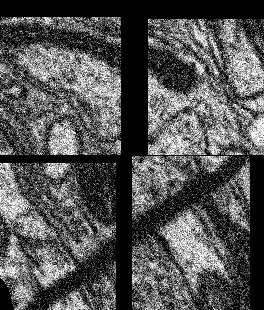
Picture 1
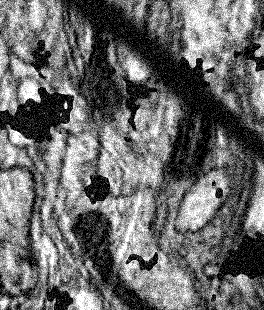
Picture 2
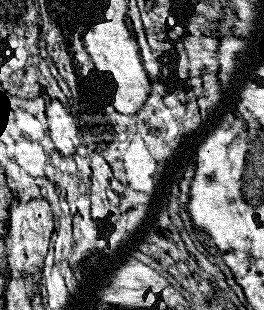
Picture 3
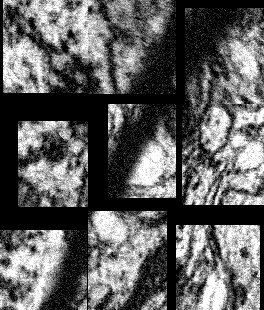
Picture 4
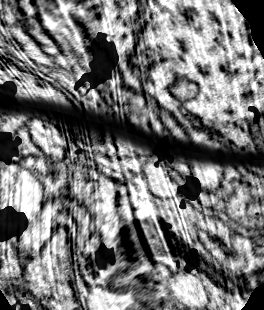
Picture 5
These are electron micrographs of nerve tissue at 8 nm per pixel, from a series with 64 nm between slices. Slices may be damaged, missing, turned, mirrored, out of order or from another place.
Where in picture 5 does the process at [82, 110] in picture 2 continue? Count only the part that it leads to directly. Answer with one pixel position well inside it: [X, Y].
[52, 140]

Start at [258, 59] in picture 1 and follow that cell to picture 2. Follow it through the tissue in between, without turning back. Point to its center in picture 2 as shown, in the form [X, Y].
[11, 191]

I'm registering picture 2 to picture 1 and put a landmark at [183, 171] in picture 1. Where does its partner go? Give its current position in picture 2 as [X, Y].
[113, 117]

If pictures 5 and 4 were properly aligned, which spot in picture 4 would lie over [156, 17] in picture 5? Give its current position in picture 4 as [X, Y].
[44, 64]

